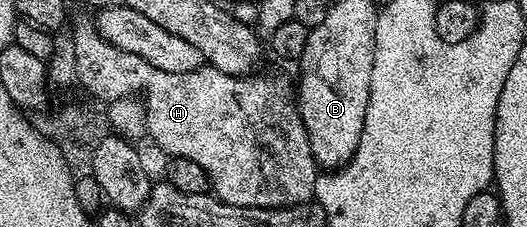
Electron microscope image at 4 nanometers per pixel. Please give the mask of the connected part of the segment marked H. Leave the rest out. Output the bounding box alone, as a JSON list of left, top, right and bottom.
[71,21,319,210]

